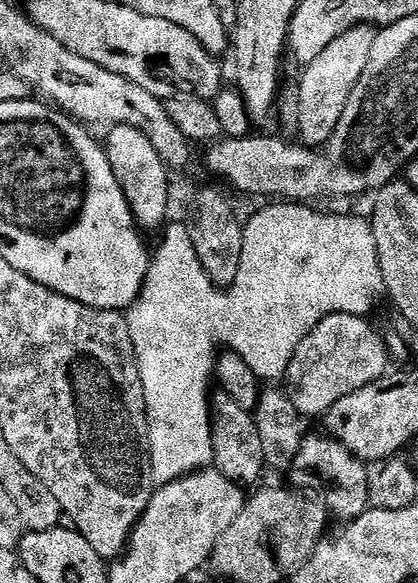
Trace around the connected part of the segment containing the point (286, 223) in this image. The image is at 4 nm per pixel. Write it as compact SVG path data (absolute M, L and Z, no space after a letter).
M273 201L270 207L265 207L262 211L257 211L250 217L249 223L244 224L245 232L243 233L243 257L239 265L239 277L227 289L216 287L207 277L195 249L191 245L191 237L187 234L186 228L177 223L170 222L164 228L165 236L161 239L157 251L152 252L149 260L149 272L145 278L145 283L141 286L139 297L128 307L125 320L131 333L131 341L135 349L135 357L139 365L139 377L143 381L143 397L145 398L145 416L149 426L149 464L151 465L151 477L157 487L167 485L176 479L182 479L185 475L192 475L194 471L204 471L213 463L213 446L211 445L211 425L209 417L211 414L211 384L215 379L217 369L217 356L219 349L228 349L239 353L251 369L263 381L269 379L286 378L289 366L293 360L295 349L323 321L328 315L360 315L368 316L369 310L376 305L385 295L385 282L383 273L379 269L379 257L375 249L375 233L373 232L372 222L368 218L360 219L359 216L353 215L324 215L321 211L312 211L312 206L302 205L297 201Z

